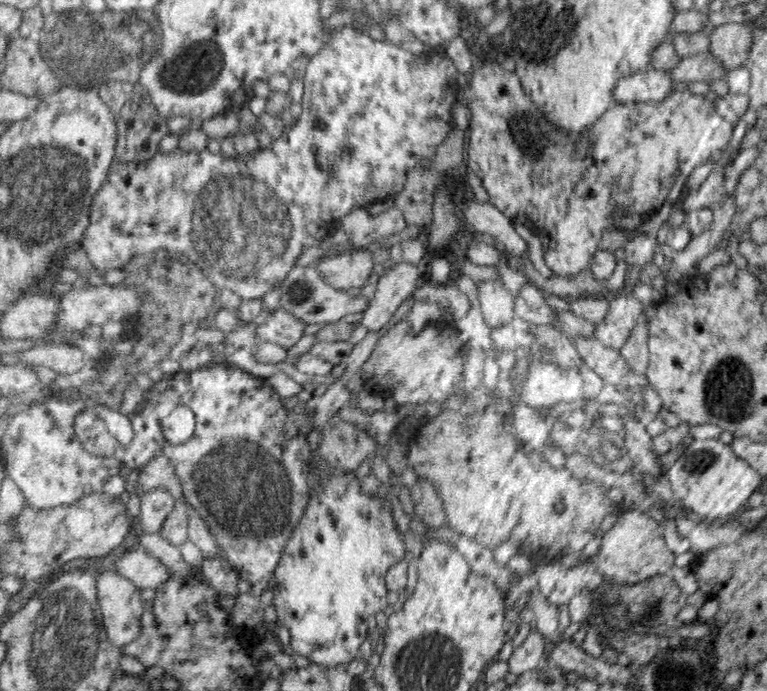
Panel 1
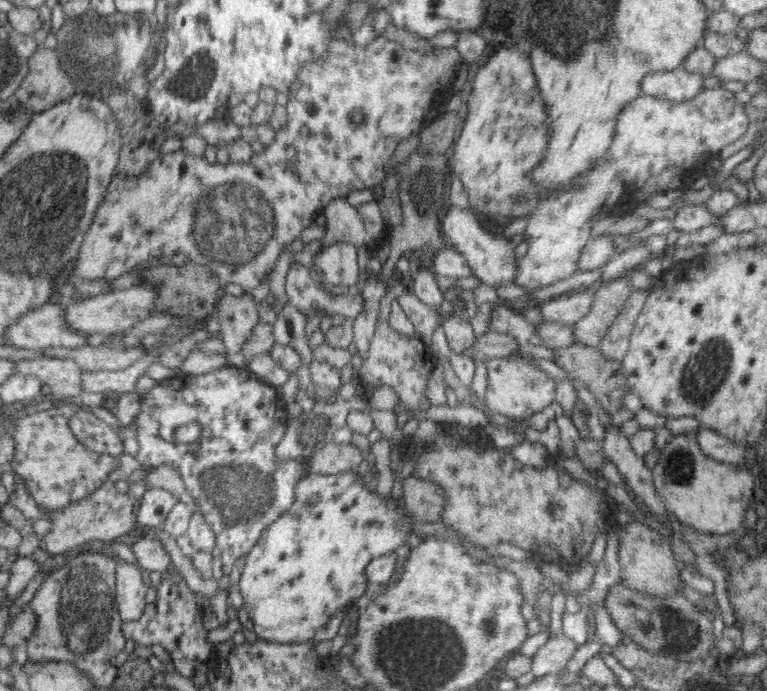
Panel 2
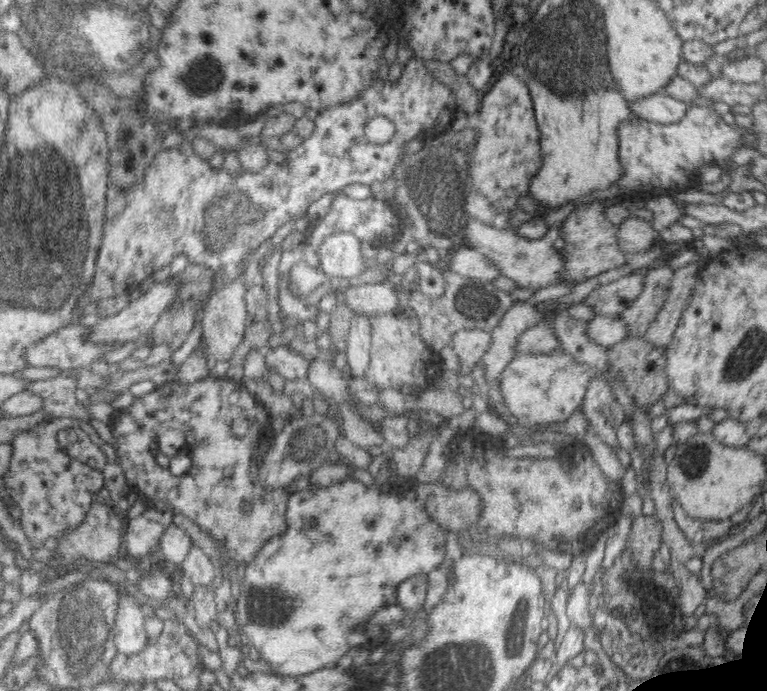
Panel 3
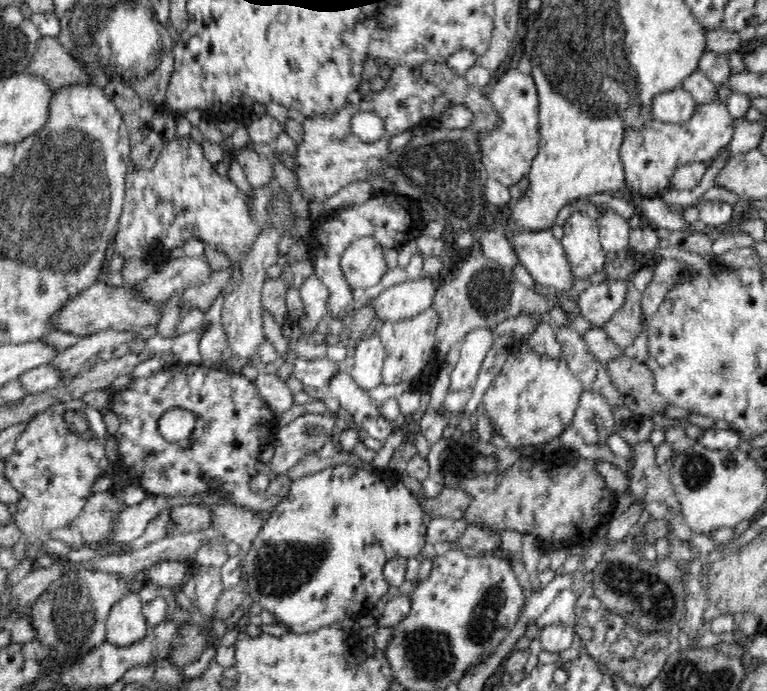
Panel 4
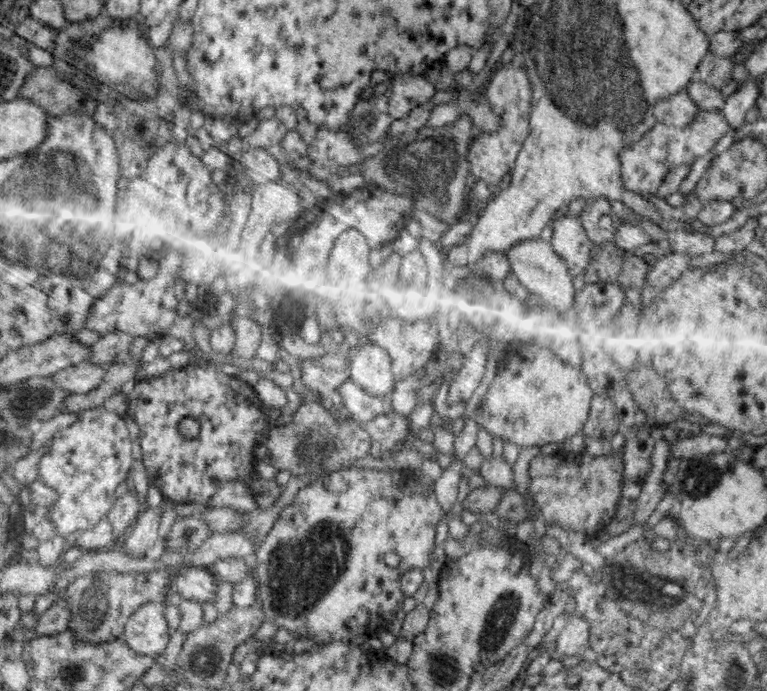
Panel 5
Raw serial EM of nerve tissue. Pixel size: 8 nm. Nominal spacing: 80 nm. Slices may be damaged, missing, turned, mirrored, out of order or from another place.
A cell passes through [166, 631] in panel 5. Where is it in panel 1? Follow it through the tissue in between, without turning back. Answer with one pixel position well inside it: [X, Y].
[121, 602]

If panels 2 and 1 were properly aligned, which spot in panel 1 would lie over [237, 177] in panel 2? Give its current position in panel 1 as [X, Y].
[246, 179]

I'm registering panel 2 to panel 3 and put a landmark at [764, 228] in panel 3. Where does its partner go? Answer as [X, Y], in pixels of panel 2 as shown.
[740, 230]

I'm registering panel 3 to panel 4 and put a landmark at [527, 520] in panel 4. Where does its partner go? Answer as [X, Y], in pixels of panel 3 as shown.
[548, 516]

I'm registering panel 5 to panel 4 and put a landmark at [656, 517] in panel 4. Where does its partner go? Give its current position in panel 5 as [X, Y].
[661, 522]

